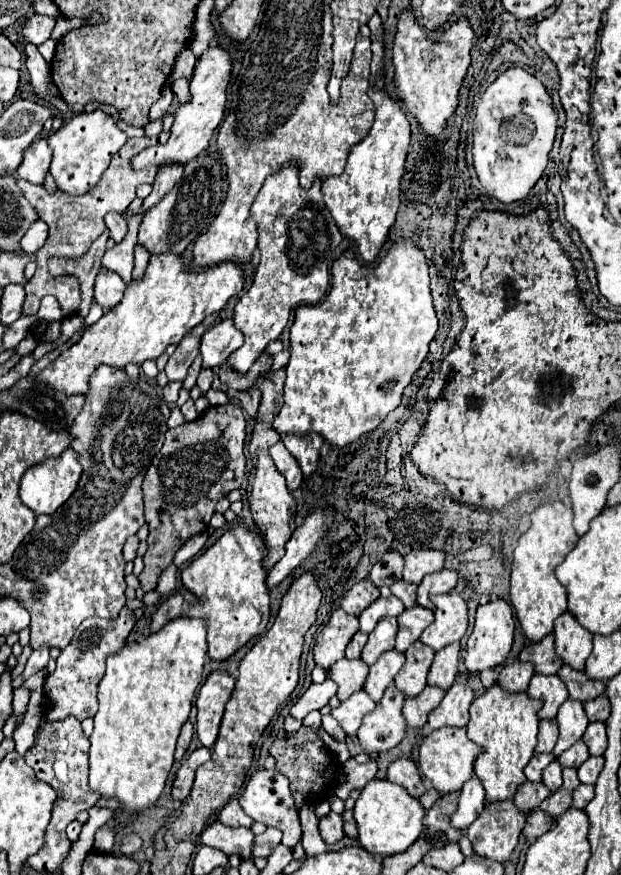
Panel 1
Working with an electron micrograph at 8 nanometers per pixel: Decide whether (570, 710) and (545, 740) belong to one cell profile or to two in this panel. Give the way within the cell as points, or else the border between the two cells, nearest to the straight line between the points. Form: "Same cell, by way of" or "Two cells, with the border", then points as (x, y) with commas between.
Two cells, with the border (553, 752), (553, 749), (557, 744), (559, 734), (559, 726), (556, 718)

